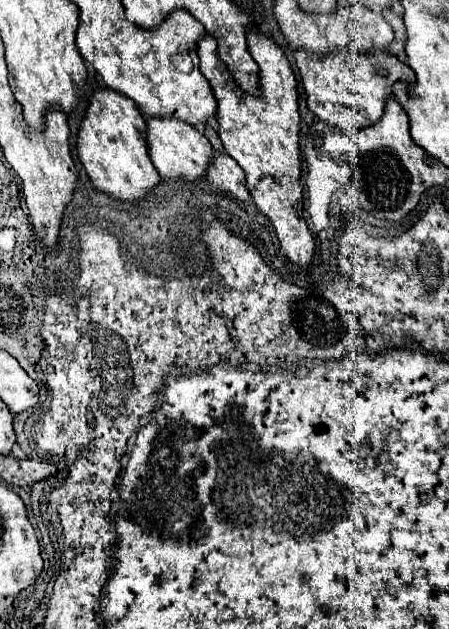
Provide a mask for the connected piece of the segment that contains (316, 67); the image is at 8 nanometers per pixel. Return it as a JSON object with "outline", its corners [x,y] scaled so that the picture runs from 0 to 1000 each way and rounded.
{"outline":[[[659,81],[659,103],[668,110],[673,135],[686,151],[686,173],[717,192],[753,205],[811,205],[846,192],[864,157],[878,151],[873,138],[895,129],[909,138],[927,132],[922,113],[886,97],[864,81],[824,81],[824,84],[744,84],[744,87],[686,87]]]}

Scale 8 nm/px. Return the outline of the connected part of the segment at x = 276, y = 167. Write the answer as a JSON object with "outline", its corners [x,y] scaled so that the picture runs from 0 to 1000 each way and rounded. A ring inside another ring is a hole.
{"outline":[[[561,49],[552,52],[550,72],[561,92],[575,100],[584,141],[579,154],[561,154],[526,138],[503,113],[503,103],[486,91],[481,65],[463,56],[454,56],[450,68],[441,72],[445,113],[463,126],[472,148],[486,157],[481,186],[490,192],[486,211],[499,227],[499,240],[543,269],[557,310],[575,335],[606,355],[624,383],[624,399],[655,421],[690,421],[699,412],[699,377],[673,342],[677,300],[668,291],[673,243],[659,122],[633,81],[606,62],[579,56],[575,49]]]}

